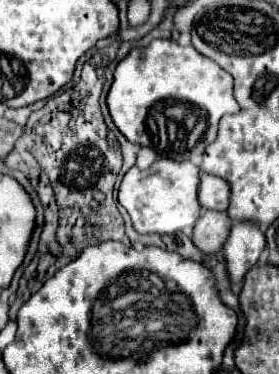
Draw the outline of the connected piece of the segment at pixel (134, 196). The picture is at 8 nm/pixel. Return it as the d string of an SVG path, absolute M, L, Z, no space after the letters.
M159 159L149 169L141 171L131 167L119 187L119 203L127 209L133 227L139 233L167 233L173 235L197 223L201 215L199 203L199 181L201 169L191 161Z

